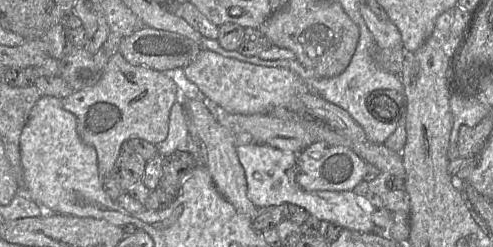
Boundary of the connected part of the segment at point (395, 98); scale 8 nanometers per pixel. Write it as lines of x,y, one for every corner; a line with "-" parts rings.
379,89
368,97
374,116
385,123
398,124
406,113
407,100
403,91

